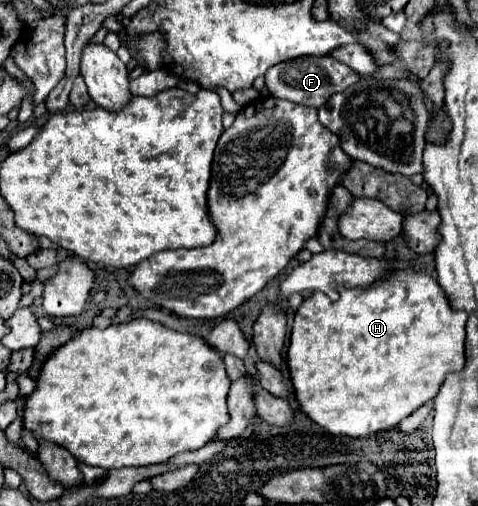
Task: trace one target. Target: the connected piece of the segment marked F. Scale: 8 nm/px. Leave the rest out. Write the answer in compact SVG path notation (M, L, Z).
M322 55L322 57L298 57L298 59L292 59L292 61L278 63L278 65L270 67L270 71L264 75L264 79L266 79L266 87L270 89L272 97L288 99L292 103L318 109L328 101L330 95L346 91L360 77L358 77L356 71L348 69L348 65L336 61L330 55Z

